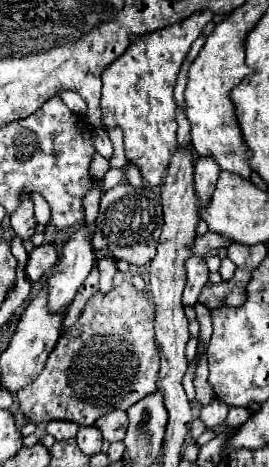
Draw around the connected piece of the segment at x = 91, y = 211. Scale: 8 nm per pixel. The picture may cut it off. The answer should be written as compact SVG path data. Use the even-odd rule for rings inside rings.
M94 182L92 186L92 191L86 193L84 197L84 213L86 213L86 223L92 223L98 215L98 205L100 205L100 197L104 195L105 192L102 190L98 182Z

